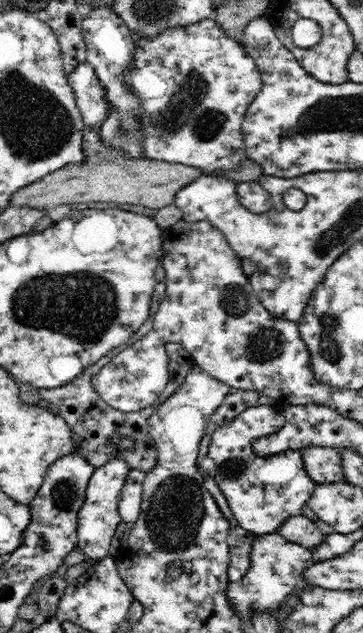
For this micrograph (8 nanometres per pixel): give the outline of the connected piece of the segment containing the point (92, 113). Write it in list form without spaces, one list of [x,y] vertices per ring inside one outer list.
[[[86,61],[79,63],[67,77],[68,84],[75,92],[76,105],[83,114],[85,126],[94,131],[102,130],[103,123],[112,113],[112,104],[107,99],[103,81]]]

